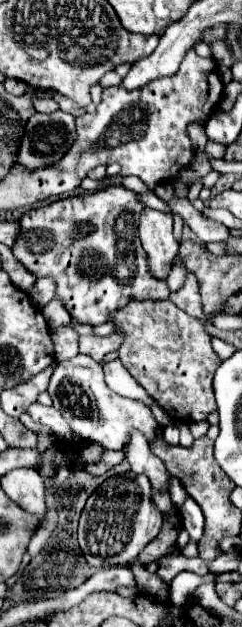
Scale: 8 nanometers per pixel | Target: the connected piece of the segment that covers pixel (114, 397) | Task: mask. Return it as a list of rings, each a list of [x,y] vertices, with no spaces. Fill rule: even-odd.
[[[77,355],[69,361],[61,361],[51,375],[47,393],[53,399],[53,407],[67,419],[69,427],[85,441],[103,445],[105,449],[123,451],[131,439],[131,433],[141,431],[149,443],[159,435],[159,425],[151,415],[151,409],[141,401],[125,399],[111,391],[103,379],[103,363],[89,355]]]

